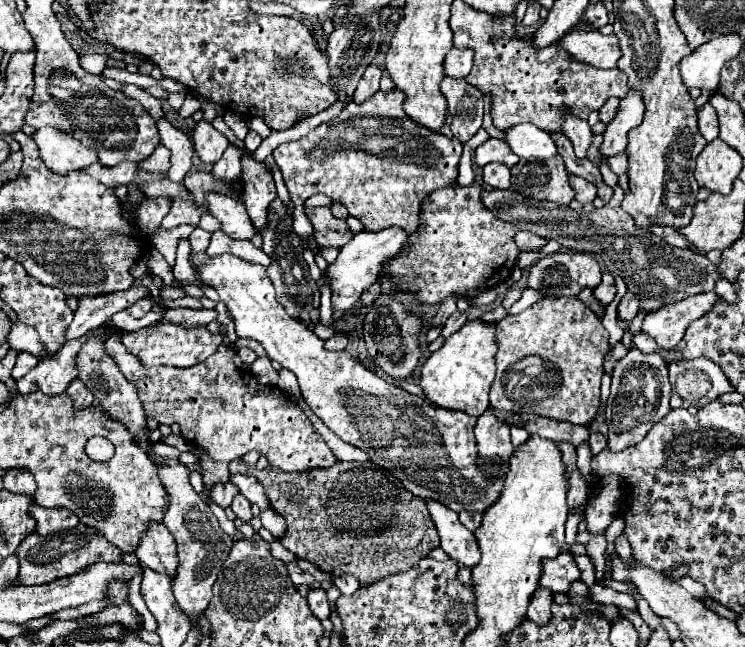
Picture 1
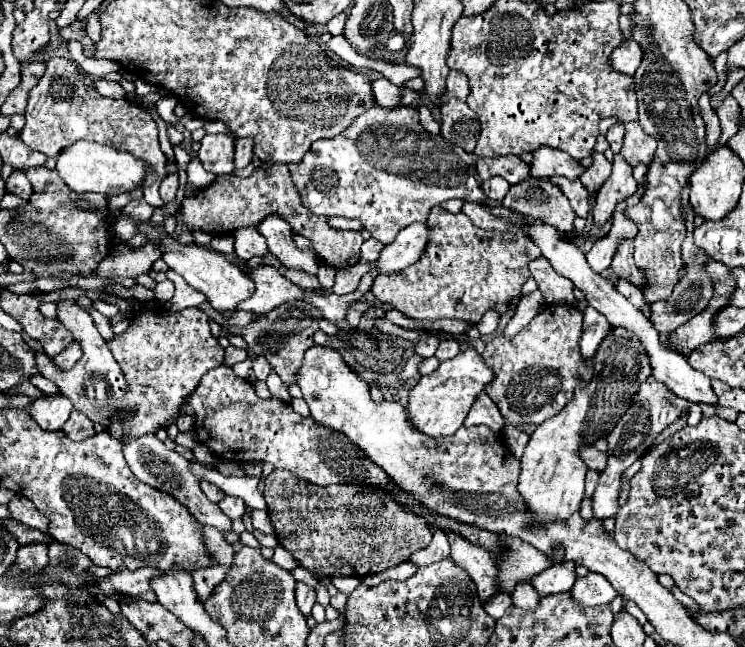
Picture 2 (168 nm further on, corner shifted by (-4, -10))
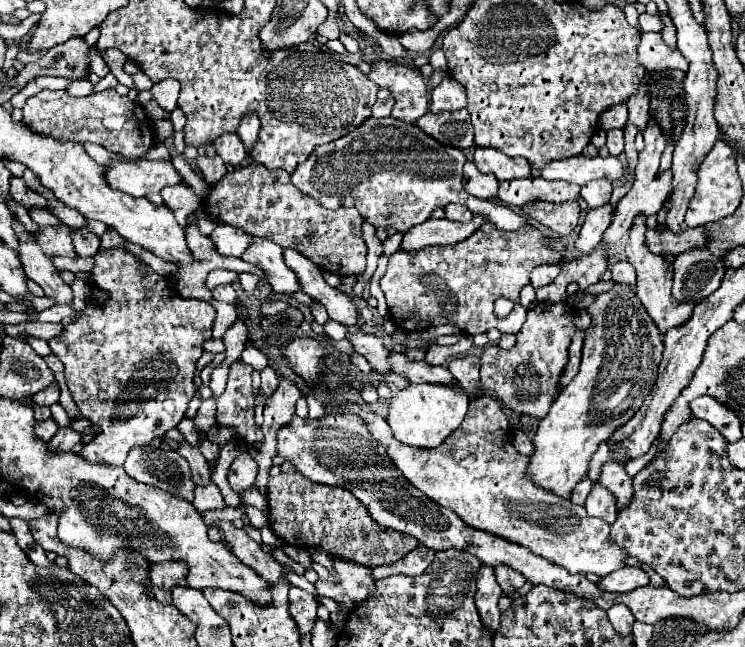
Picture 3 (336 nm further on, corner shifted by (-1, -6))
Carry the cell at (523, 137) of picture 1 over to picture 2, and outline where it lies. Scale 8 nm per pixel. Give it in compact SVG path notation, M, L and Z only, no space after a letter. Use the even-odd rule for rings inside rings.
M540 146L540 150L534 150L532 156L534 156L530 164L532 176L546 176L546 178L566 176L568 180L576 180L584 172L584 168L580 168L572 156L560 150L552 150L550 146Z

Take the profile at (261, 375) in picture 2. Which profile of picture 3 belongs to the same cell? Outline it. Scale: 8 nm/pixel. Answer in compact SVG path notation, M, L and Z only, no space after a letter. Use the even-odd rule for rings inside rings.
M267 366L263 372L261 372L261 394L265 398L269 398L269 394L273 394L273 390L277 388L277 374L271 366Z

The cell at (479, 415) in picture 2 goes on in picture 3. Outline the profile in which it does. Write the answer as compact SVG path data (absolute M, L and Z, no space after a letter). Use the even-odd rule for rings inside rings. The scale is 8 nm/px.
M465 354L459 358L453 358L447 364L447 370L457 378L457 382L469 392L477 392L481 388L479 382L479 356L475 354Z

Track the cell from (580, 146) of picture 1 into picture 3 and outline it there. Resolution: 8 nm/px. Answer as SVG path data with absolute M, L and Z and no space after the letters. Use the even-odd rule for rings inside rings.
M593 180L581 188L581 196L589 204L589 208L597 208L609 202L613 184L609 180Z

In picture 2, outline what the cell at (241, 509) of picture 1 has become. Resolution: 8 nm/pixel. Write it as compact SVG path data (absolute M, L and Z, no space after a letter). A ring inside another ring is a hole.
M226 496L220 504L220 510L230 518L230 520L236 520L236 518L242 518L244 514L244 502L240 498L234 498L234 496Z

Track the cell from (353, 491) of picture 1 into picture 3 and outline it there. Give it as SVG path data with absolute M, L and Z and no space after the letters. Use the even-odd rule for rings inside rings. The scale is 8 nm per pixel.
M283 462L281 472L269 480L267 496L269 528L281 542L297 548L323 548L335 558L375 568L397 562L419 546L413 536L373 522L367 508L353 494L349 494L349 490L311 482L303 478L291 462Z

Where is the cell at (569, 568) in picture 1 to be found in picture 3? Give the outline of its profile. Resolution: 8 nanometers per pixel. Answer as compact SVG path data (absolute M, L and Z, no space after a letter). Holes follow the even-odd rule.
M623 566L621 570L615 570L613 574L607 574L599 580L599 588L607 592L631 592L635 588L649 586L651 578L645 570L637 566Z

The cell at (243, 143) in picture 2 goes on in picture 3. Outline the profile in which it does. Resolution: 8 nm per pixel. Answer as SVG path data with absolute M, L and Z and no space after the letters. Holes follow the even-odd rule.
M255 114L245 116L237 128L237 134L241 136L241 140L245 142L247 148L253 148L253 144L257 142L257 136L259 136L259 118Z

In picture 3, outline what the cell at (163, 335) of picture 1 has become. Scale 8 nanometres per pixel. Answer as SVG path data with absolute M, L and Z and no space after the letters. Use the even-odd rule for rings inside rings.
M125 246L99 248L97 254L93 254L93 260L95 268L91 270L91 280L107 294L107 298L103 302L95 302L95 298L89 300L87 308L81 310L81 316L65 326L49 346L65 366L67 386L81 414L101 426L101 434L97 434L79 452L81 458L107 466L123 466L133 446L149 444L153 438L167 434L185 418L187 404L195 396L193 376L197 360L203 354L203 342L211 336L215 308L203 300L181 298L175 286L167 284L169 278L159 276L149 266L143 272L141 260L125 250Z

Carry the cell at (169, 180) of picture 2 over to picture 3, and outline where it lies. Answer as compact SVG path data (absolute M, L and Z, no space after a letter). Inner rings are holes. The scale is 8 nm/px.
M179 184L179 186L167 186L161 190L161 196L167 204L167 208L175 214L177 222L185 228L185 222L187 222L187 216L191 212L195 212L201 204L201 200L197 198L197 194L187 188L185 184Z

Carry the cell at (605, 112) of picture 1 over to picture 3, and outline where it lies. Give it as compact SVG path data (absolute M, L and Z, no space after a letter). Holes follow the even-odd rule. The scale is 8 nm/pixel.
M609 130L607 132L607 148L611 156L623 154L623 130Z

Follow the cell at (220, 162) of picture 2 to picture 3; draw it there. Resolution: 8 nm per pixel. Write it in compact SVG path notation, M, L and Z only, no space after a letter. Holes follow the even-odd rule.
M235 132L233 134L223 134L221 138L217 138L213 142L213 148L225 162L229 162L233 166L239 166L243 160L247 160L249 152L251 152L251 150L245 150L243 142L239 140L239 136Z

